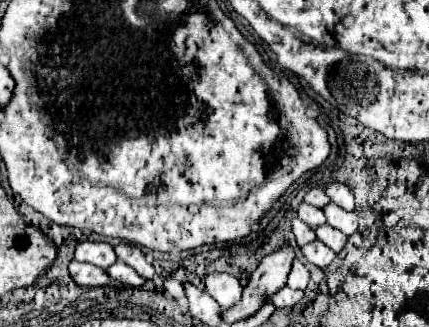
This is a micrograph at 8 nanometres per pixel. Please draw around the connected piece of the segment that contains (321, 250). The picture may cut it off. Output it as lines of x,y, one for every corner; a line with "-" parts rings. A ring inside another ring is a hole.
319,240
303,246
301,252
303,252
303,256
305,256
307,262
311,262
311,264
315,264
317,268
323,268
323,270
325,270
325,268
333,262
333,258
335,258
335,252
331,252
325,244
319,244

